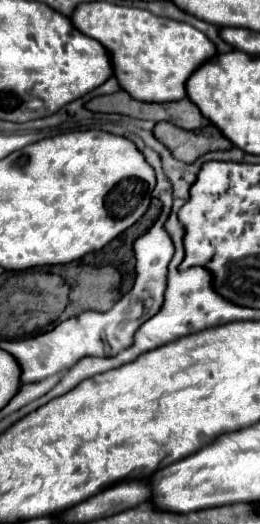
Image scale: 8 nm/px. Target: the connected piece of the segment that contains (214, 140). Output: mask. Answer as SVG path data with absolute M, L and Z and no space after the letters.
M158 122L152 130L152 134L172 152L174 158L190 164L198 156L212 152L212 150L228 150L232 148L230 140L224 138L224 134L214 126L208 124L200 130L182 130L170 122Z

